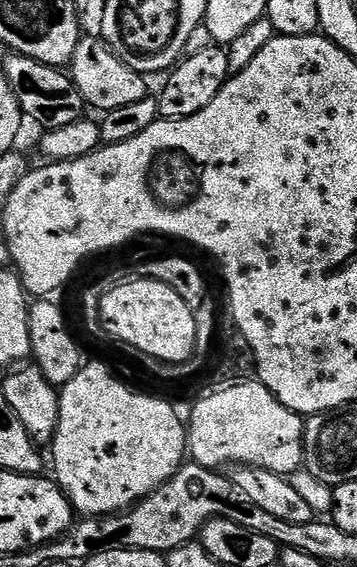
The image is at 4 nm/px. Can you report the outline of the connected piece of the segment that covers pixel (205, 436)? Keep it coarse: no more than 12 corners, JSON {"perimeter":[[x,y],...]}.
{"perimeter":[[259,380],[186,418],[195,465],[303,467],[305,419]]}

